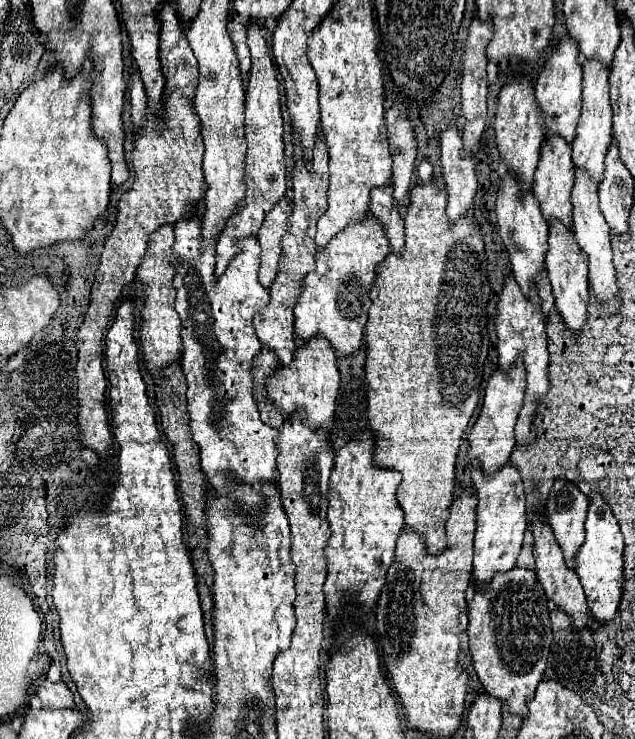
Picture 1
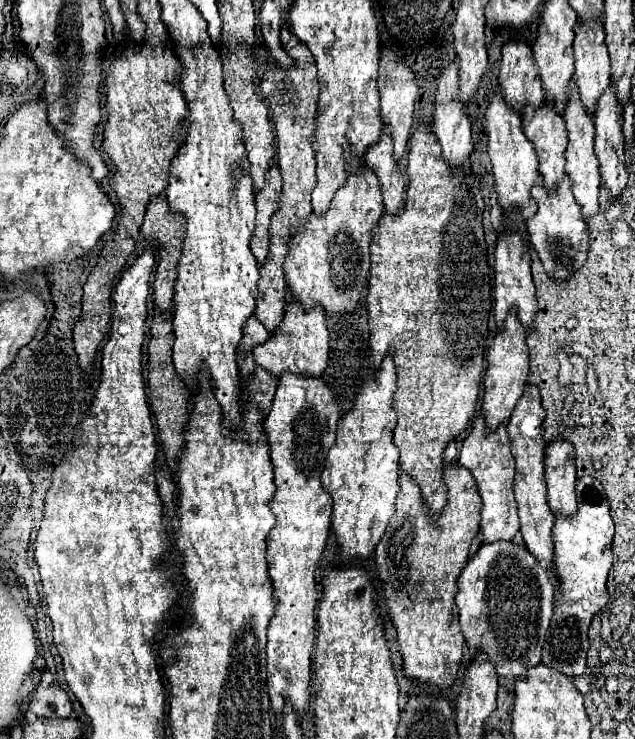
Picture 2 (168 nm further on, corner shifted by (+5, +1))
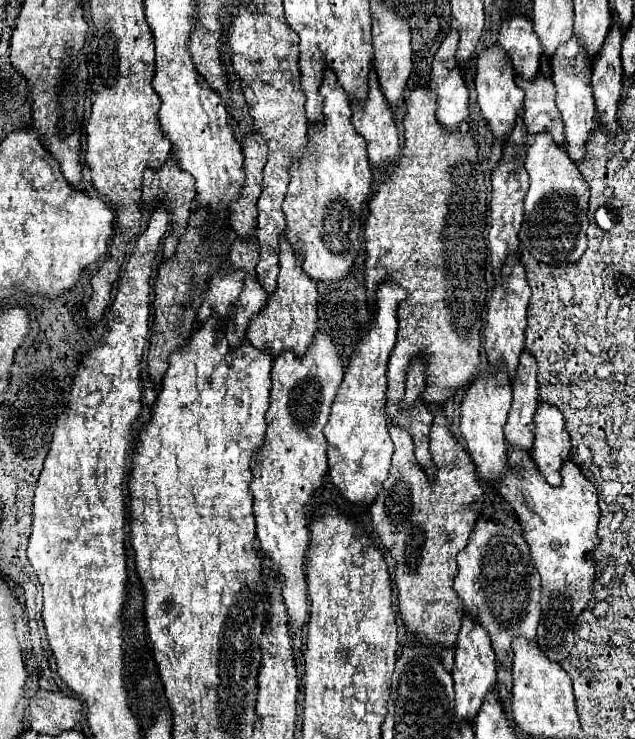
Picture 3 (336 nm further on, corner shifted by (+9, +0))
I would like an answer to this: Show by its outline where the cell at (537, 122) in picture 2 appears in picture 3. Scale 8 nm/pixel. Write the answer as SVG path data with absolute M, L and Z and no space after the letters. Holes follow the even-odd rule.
M538 73L534 81L524 81L516 77L516 85L526 93L524 125L528 133L536 135L548 131L554 137L556 145L564 145L564 125L562 125L560 111L554 103L556 91L552 79Z

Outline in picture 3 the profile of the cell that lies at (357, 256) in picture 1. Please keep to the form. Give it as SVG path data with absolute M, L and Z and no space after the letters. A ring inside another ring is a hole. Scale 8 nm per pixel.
M328 71L322 83L324 127L308 127L304 157L292 167L288 195L282 211L286 215L286 241L302 257L302 269L316 283L344 279L360 253L362 211L372 193L372 169L366 153L366 141L352 127L352 105L338 85L336 75Z

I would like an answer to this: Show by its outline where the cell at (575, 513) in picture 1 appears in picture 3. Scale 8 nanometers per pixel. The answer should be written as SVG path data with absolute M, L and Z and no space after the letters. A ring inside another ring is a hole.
M540 403L536 413L536 441L532 459L538 471L552 487L562 485L560 469L570 457L570 435L564 425L564 415L546 403Z

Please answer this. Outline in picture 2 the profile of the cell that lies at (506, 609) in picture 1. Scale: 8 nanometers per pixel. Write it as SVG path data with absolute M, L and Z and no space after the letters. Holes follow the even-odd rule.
M508 540L482 544L458 578L456 606L470 654L474 656L478 648L488 652L488 658L496 666L498 680L508 692L514 692L516 678L524 676L532 664L540 664L552 602L554 586L548 568L540 564L526 546Z

